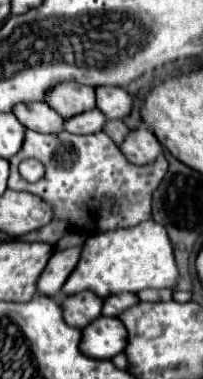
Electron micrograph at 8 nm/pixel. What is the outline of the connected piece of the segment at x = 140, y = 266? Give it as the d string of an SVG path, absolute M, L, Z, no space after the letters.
M142 221L134 227L104 231L86 237L82 243L82 255L74 267L70 279L64 283L62 295L74 295L80 291L92 291L98 297L108 297L120 291L138 293L142 289L170 287L178 279L178 267L174 261L172 245L166 229L156 221Z

